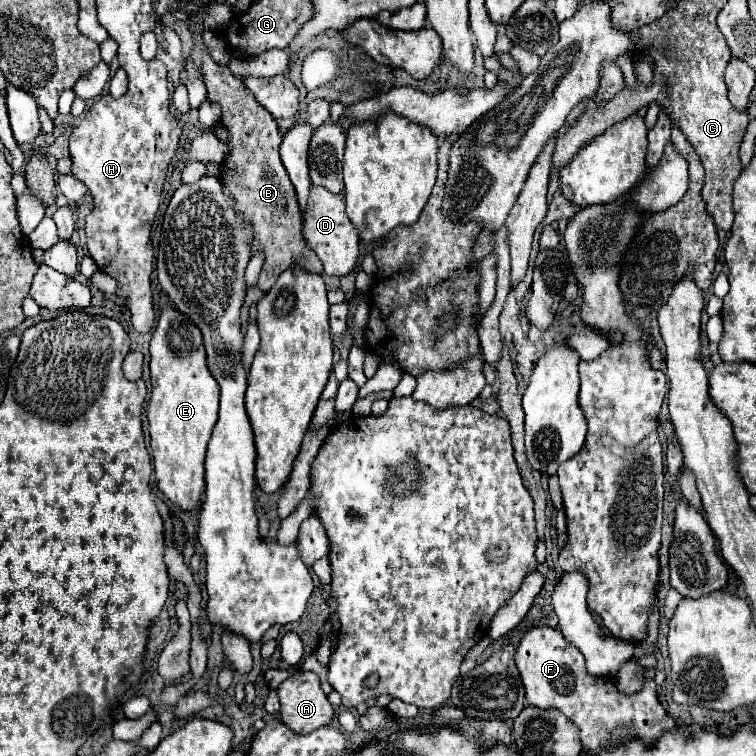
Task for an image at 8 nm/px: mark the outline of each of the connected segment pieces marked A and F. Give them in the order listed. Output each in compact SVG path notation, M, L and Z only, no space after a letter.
M300 672L298 676L284 680L284 682L278 686L278 694L280 694L280 704L282 704L282 708L280 708L280 720L282 720L292 732L308 734L308 732L318 730L320 726L330 724L332 714L334 714L334 708L332 708L332 704L328 702L326 694L322 692L320 680L318 680L318 676L316 676L314 672Z
M532 628L520 640L516 650L516 666L526 688L526 700L530 706L542 710L560 710L578 730L582 752L600 752L614 740L614 732L620 728L630 738L638 738L646 746L652 746L666 730L684 730L686 724L670 716L658 702L656 684L652 678L644 678L642 690L624 694L610 678L592 676L584 666L584 656L576 646L562 638L558 628Z

